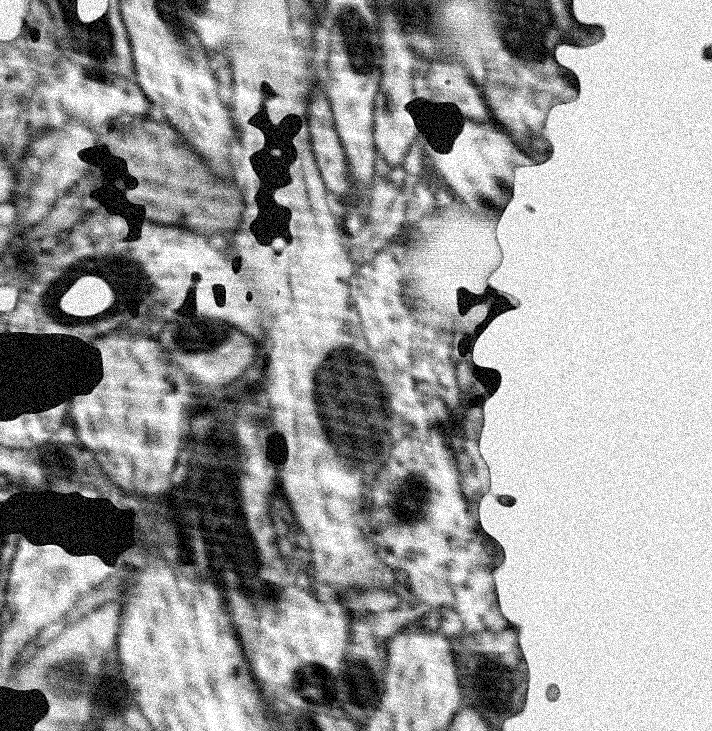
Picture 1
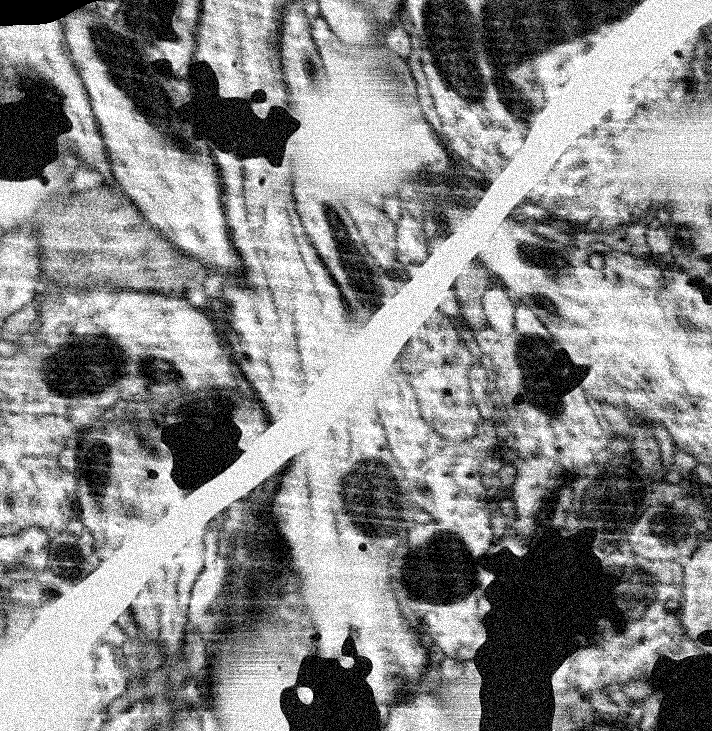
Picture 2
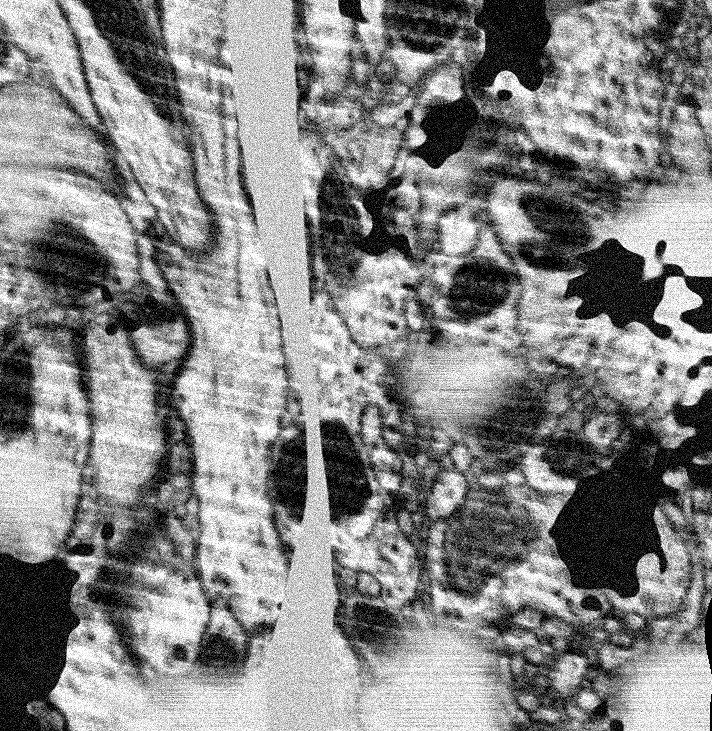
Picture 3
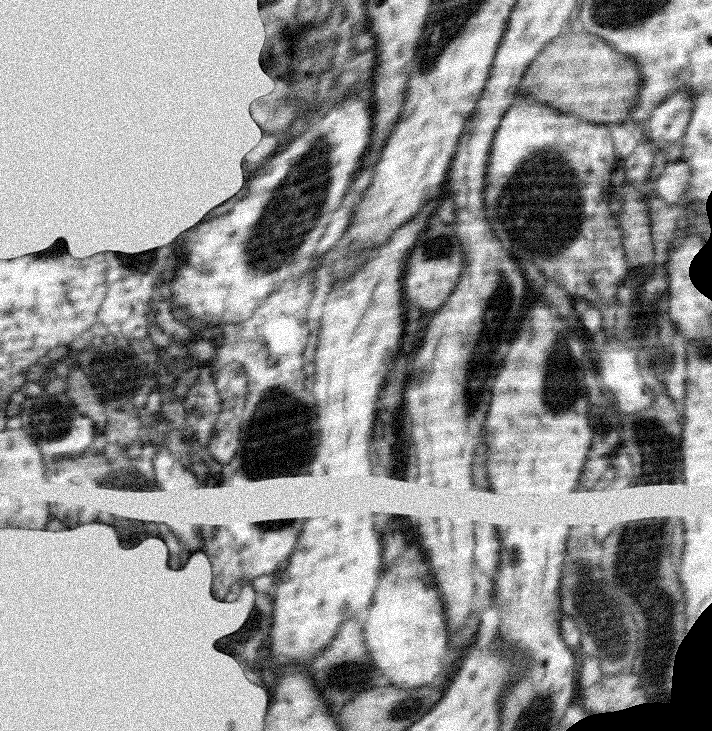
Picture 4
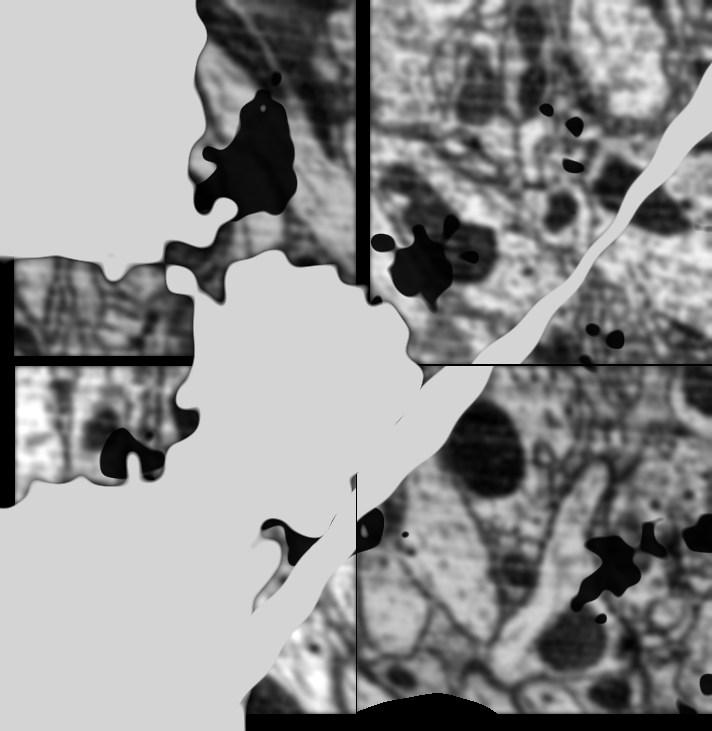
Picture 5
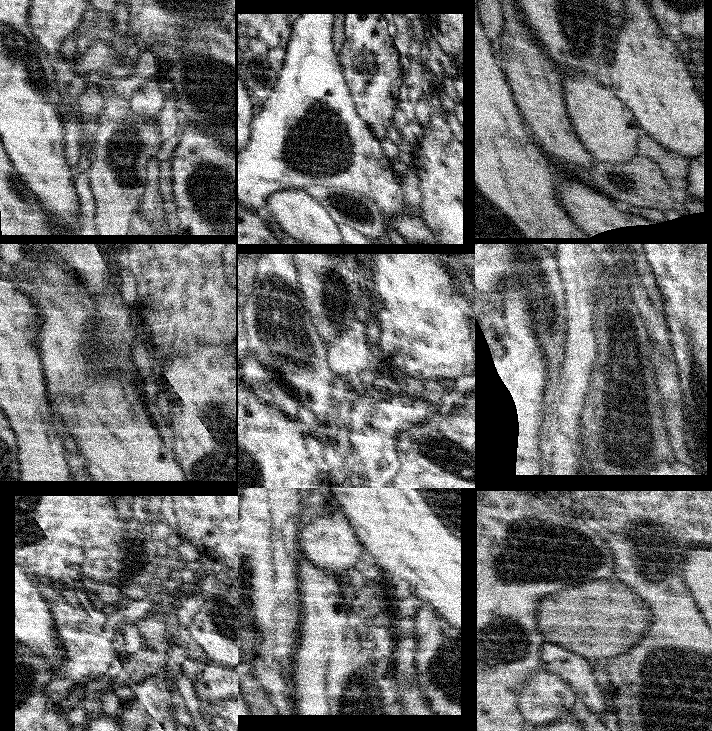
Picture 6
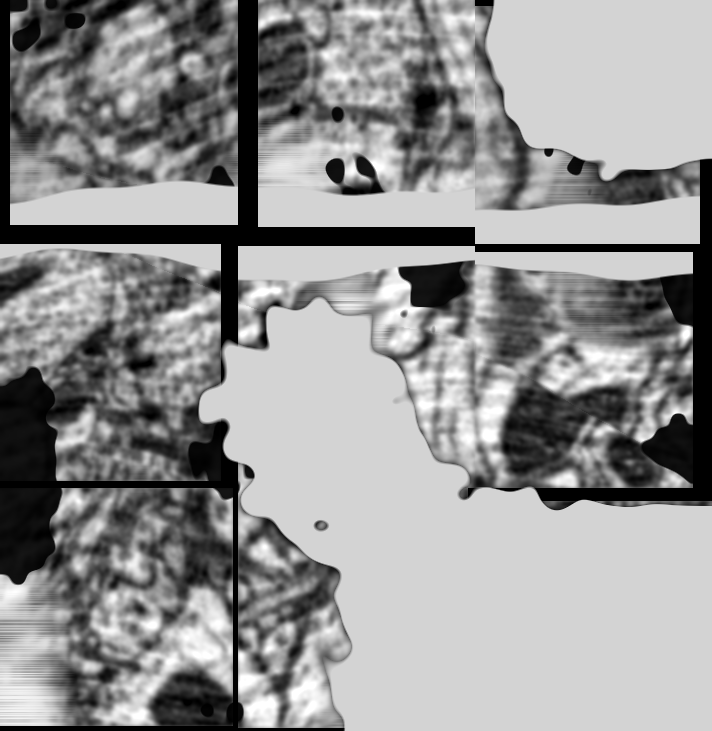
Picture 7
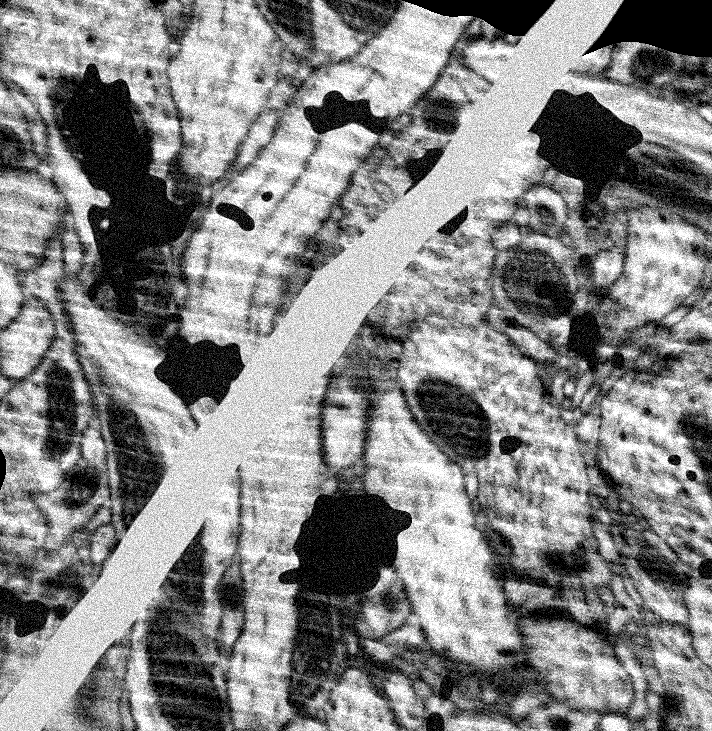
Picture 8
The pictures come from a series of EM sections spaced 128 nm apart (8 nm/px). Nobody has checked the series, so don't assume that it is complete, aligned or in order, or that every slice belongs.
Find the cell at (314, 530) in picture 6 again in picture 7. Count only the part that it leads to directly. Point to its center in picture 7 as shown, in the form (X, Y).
(405, 334)

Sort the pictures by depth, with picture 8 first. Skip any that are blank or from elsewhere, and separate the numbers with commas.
8, 7, 6, 5, 4, 3, 2, 1

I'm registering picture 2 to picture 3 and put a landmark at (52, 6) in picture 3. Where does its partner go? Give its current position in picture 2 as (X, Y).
(81, 88)

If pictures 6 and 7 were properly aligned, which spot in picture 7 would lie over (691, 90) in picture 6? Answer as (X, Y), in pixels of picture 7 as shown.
(299, 652)

